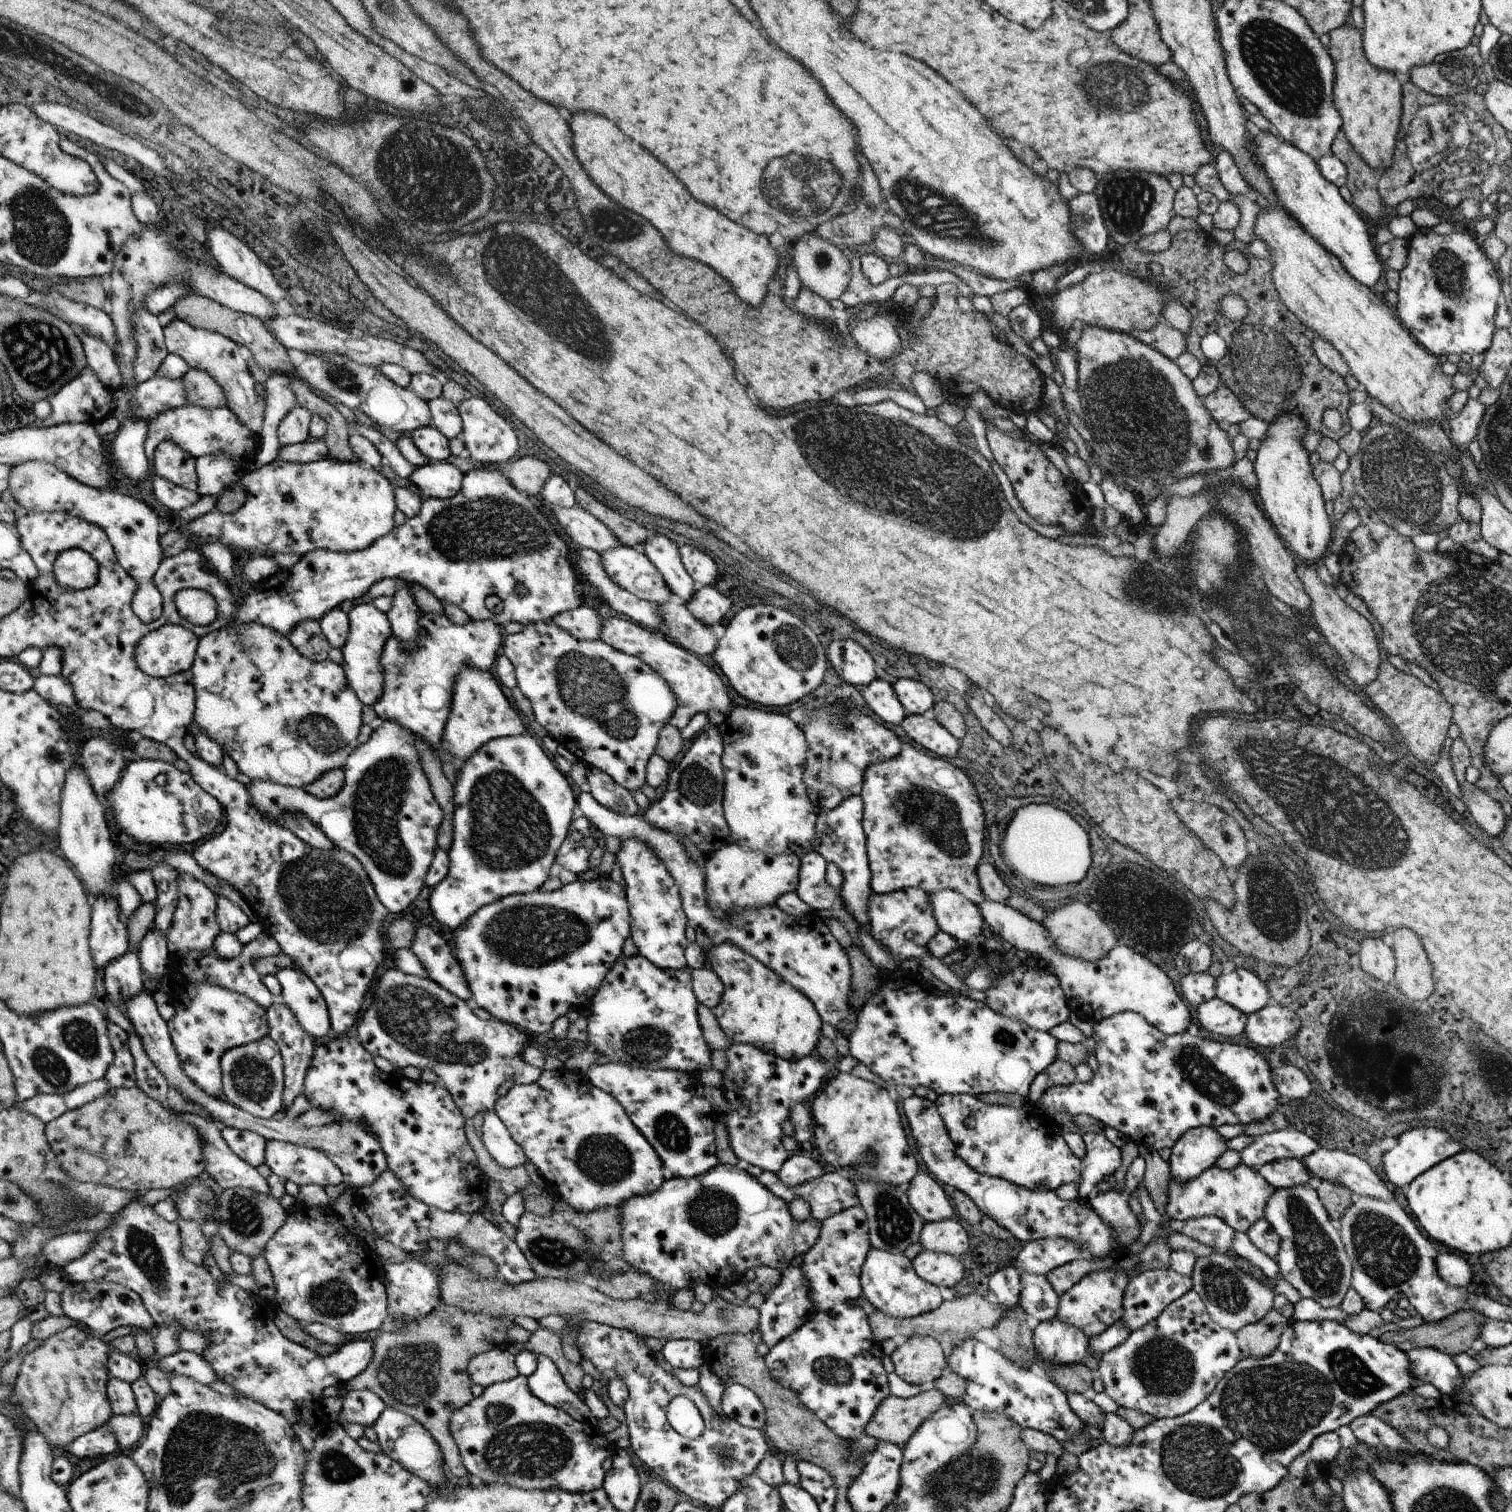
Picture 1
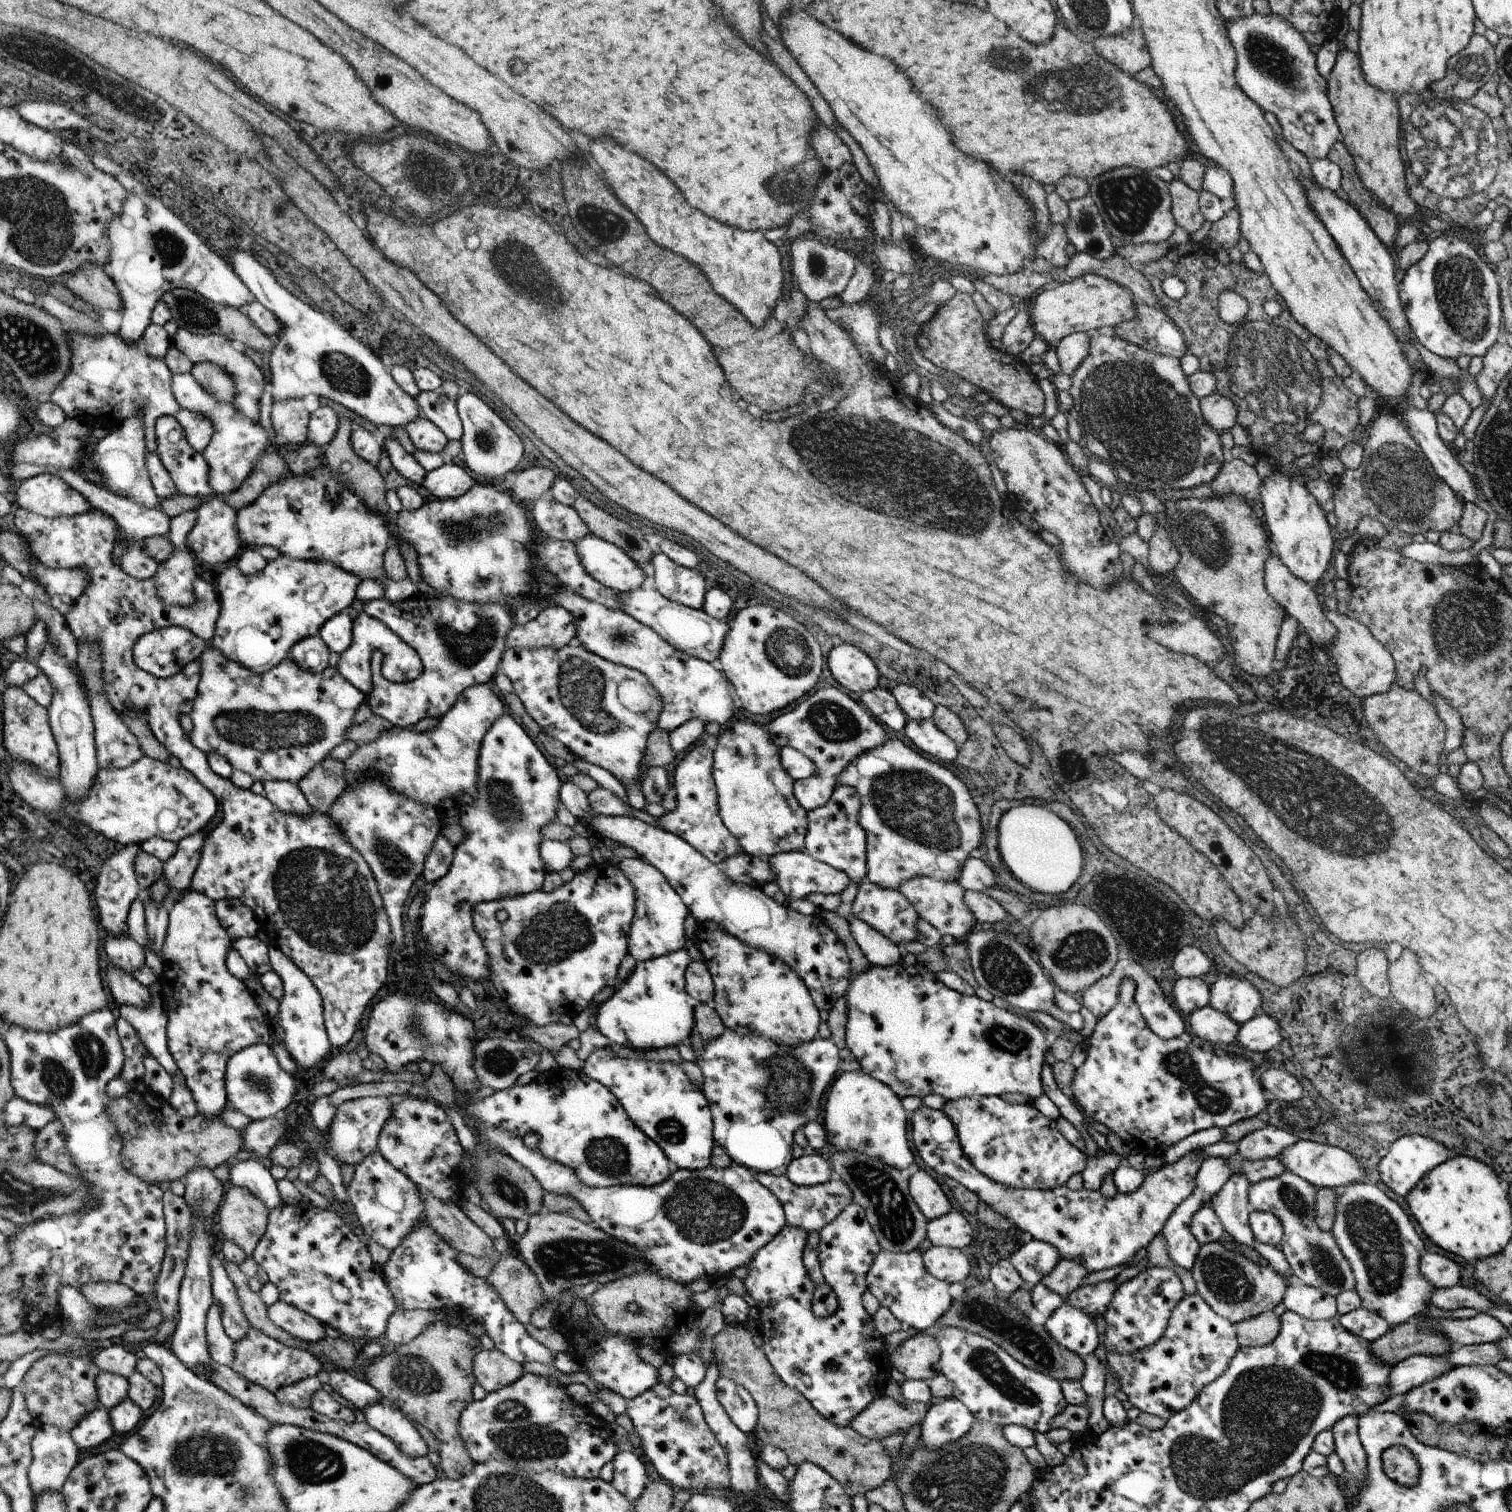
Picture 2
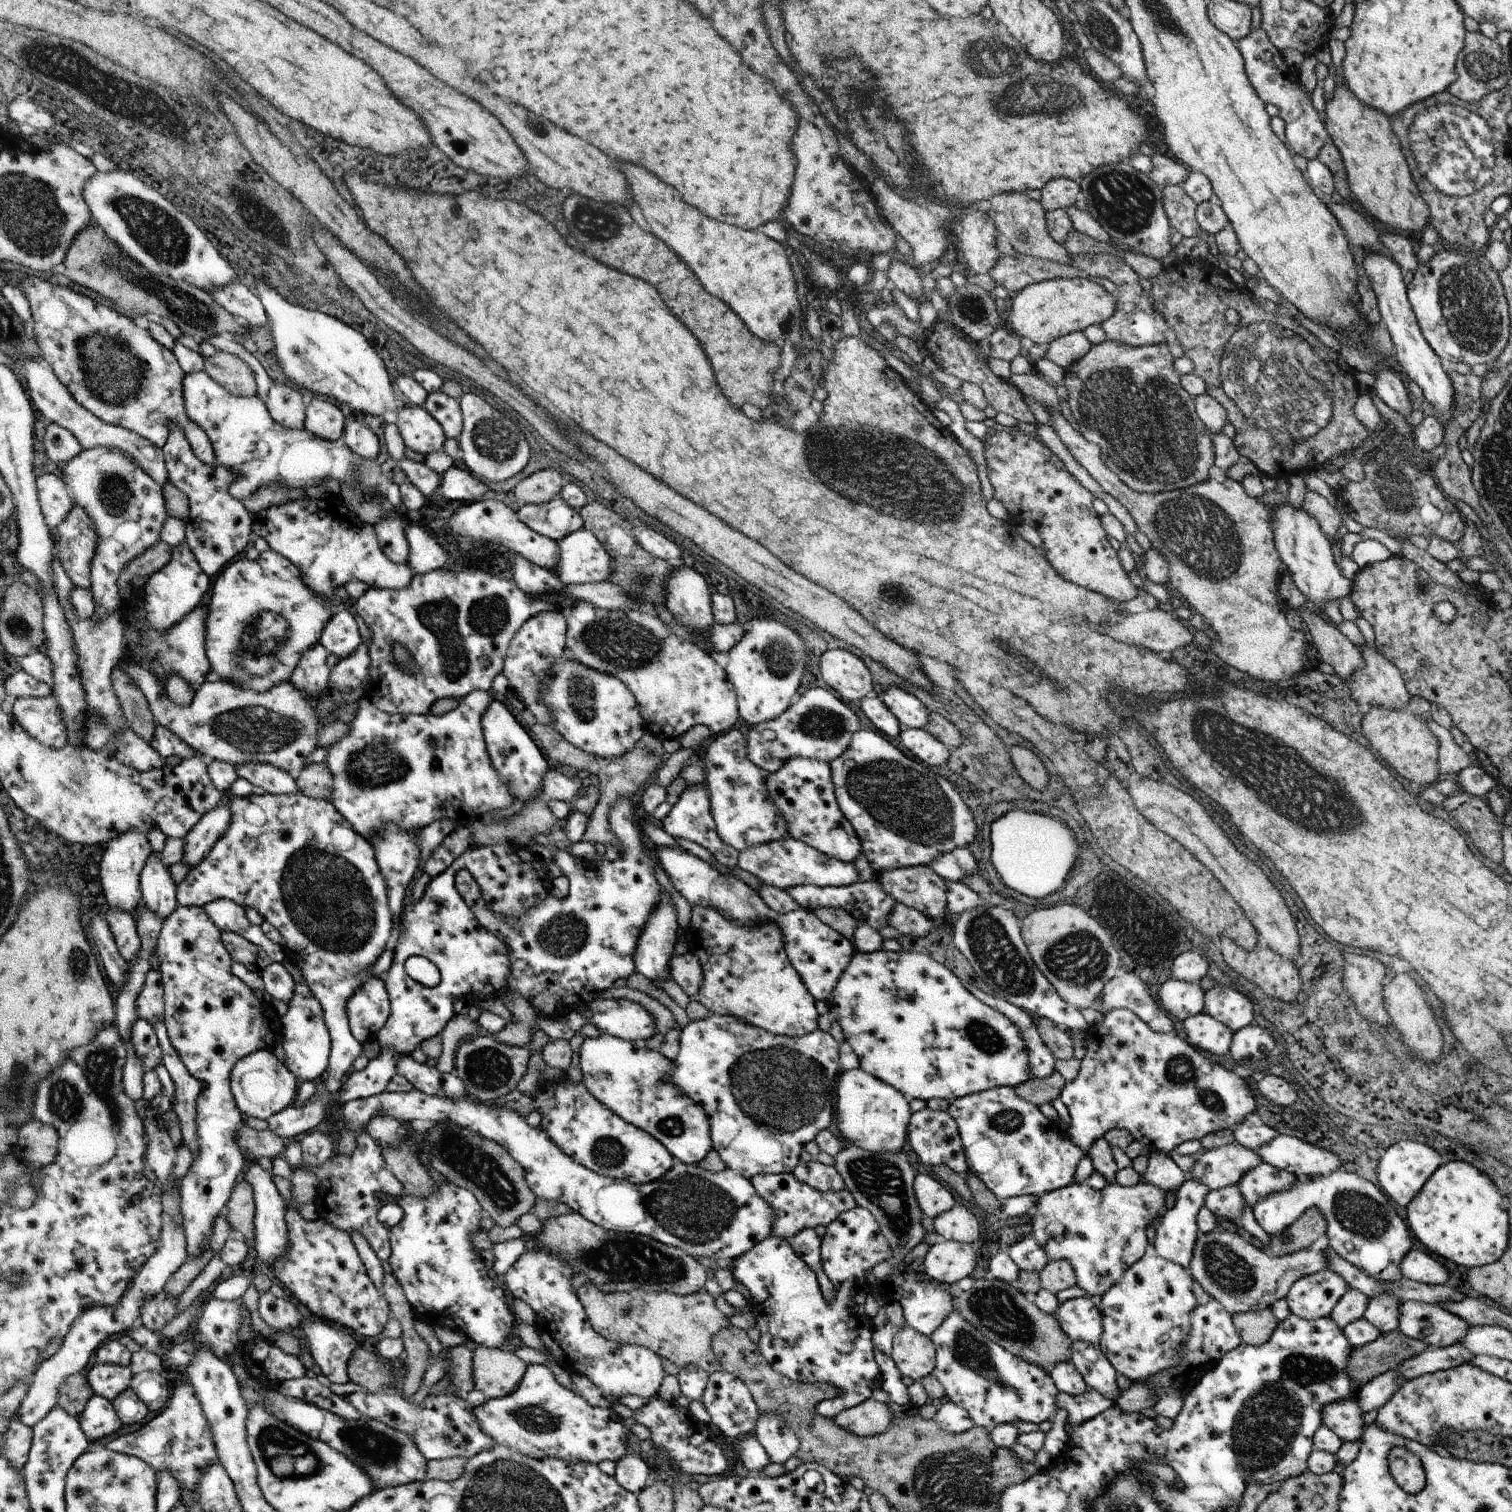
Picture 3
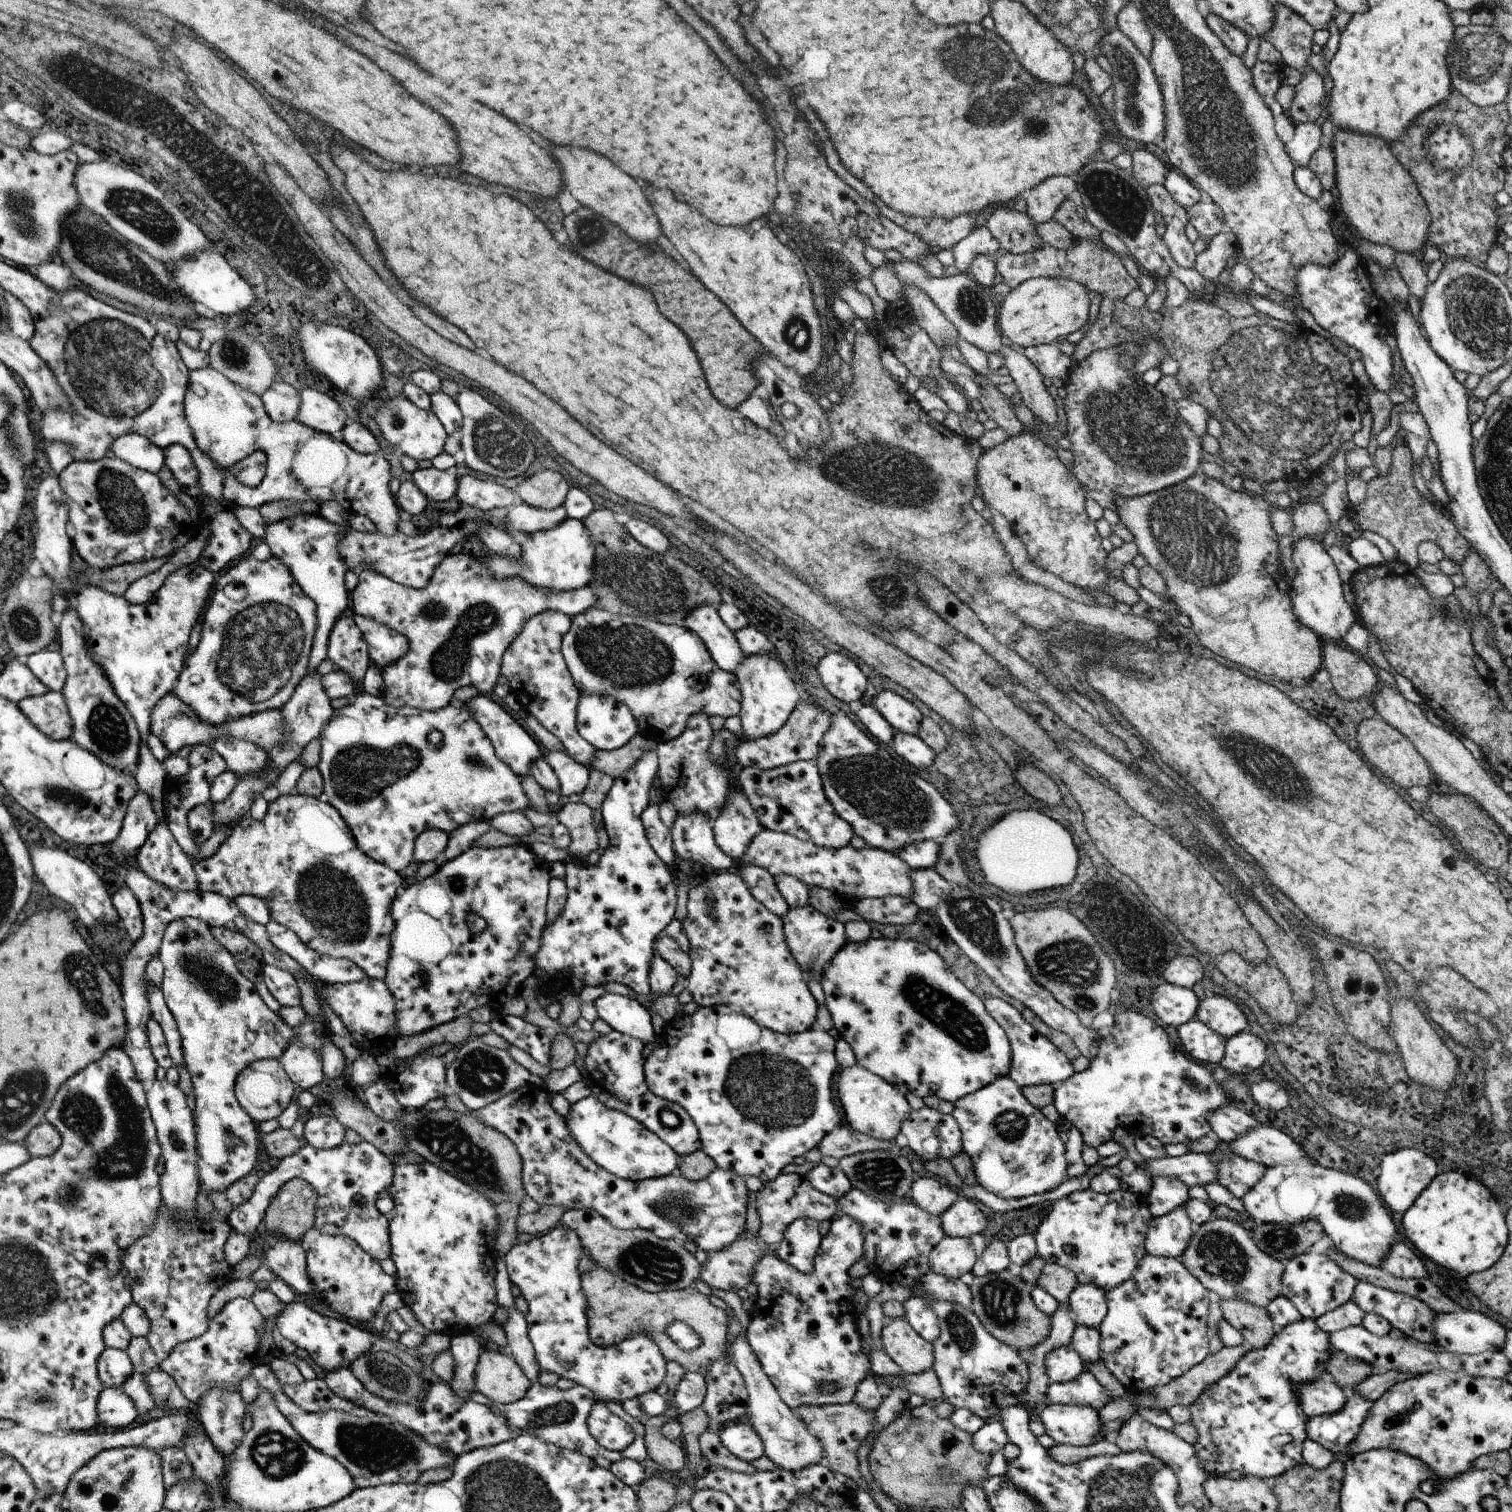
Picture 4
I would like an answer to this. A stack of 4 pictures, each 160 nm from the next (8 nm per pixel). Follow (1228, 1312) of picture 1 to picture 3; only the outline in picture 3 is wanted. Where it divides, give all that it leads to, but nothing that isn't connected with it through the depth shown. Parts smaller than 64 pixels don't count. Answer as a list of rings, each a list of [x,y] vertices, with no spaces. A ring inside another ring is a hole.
[[[1209,1232],[1199,1233],[1193,1248],[1190,1270],[1194,1281],[1198,1281],[1202,1288],[1216,1299],[1231,1315],[1261,1311],[1270,1308],[1274,1302],[1285,1299],[1291,1286],[1303,1276],[1311,1275],[1329,1268],[1329,1261],[1325,1248],[1329,1246],[1329,1238],[1324,1235],[1320,1240],[1311,1244],[1307,1249],[1300,1249],[1283,1257],[1268,1255],[1262,1247],[1241,1232]]]

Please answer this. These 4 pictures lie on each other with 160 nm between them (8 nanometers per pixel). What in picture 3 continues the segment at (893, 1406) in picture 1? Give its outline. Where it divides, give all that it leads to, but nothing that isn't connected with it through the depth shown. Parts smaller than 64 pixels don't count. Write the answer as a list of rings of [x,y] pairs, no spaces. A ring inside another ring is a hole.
[[[872,1398],[843,1411],[834,1422],[858,1436],[871,1437],[885,1433],[894,1418],[896,1417],[886,1403]]]

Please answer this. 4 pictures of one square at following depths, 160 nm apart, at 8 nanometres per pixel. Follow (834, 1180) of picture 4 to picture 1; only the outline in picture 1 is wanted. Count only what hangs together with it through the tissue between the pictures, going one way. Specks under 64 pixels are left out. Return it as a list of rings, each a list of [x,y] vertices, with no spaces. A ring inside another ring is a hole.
[[[791,1154],[776,1174],[786,1186],[793,1187],[815,1179],[827,1170],[816,1156]]]

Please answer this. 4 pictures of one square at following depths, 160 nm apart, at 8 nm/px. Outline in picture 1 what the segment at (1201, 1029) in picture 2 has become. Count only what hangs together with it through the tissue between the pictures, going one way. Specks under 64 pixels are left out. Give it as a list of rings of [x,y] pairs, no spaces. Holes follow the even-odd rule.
[[[1214,997],[1197,1006],[1198,1024],[1212,1032],[1226,1038],[1234,1038],[1245,1033],[1248,1015],[1229,1005],[1221,998]]]

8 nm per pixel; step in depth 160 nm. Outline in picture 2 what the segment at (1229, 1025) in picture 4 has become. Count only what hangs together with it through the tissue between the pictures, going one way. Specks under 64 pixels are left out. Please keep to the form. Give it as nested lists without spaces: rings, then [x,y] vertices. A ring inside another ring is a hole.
[[[1222,976],[1222,978],[1217,979],[1216,982],[1211,984],[1210,987],[1209,1005],[1212,1006],[1213,1009],[1228,1015],[1240,1026],[1247,1020],[1254,1018],[1254,1016],[1263,1009],[1263,998],[1260,991],[1247,979]]]

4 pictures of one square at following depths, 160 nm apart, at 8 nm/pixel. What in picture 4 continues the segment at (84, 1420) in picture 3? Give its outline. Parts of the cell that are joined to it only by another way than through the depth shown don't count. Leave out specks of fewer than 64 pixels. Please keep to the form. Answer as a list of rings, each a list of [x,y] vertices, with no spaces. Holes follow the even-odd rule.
[[[105,1388],[99,1400],[99,1427],[125,1429],[138,1416],[132,1398],[121,1388]]]

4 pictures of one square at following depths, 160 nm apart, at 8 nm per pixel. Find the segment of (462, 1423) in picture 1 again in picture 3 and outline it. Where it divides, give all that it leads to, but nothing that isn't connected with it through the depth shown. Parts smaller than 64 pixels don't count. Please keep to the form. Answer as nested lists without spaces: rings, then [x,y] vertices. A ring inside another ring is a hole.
[[[527,1365],[527,1372],[526,1372],[526,1376],[524,1376],[520,1386],[518,1386],[518,1388],[515,1390],[514,1393],[510,1393],[507,1394],[506,1397],[500,1397],[500,1398],[495,1398],[495,1399],[487,1399],[482,1405],[479,1405],[477,1407],[473,1407],[473,1409],[471,1410],[471,1413],[476,1417],[476,1420],[478,1421],[479,1427],[482,1429],[483,1433],[486,1433],[488,1436],[490,1436],[490,1438],[494,1439],[496,1444],[498,1445],[502,1445],[502,1446],[507,1446],[507,1447],[512,1447],[513,1449],[516,1449],[518,1452],[521,1452],[523,1455],[526,1456],[535,1456],[536,1458],[540,1457],[554,1457],[557,1459],[564,1459],[566,1462],[569,1463],[576,1463],[576,1462],[585,1462],[585,1463],[592,1463],[594,1464],[598,1464],[599,1462],[602,1462],[602,1460],[612,1460],[612,1462],[616,1462],[619,1461],[620,1458],[622,1457],[627,1457],[628,1455],[631,1455],[632,1453],[638,1453],[638,1452],[634,1452],[632,1450],[629,1450],[626,1446],[626,1442],[625,1442],[625,1436],[626,1433],[628,1431],[627,1428],[624,1428],[623,1426],[623,1422],[624,1420],[622,1420],[622,1418],[620,1418],[612,1409],[612,1407],[610,1409],[601,1409],[600,1407],[593,1407],[591,1404],[588,1404],[586,1402],[586,1400],[584,1400],[584,1398],[582,1398],[582,1396],[580,1396],[578,1393],[566,1389],[565,1387],[563,1387],[562,1385],[560,1385],[556,1379],[554,1379],[554,1374],[552,1373],[552,1371],[550,1371],[550,1368],[547,1365]]]

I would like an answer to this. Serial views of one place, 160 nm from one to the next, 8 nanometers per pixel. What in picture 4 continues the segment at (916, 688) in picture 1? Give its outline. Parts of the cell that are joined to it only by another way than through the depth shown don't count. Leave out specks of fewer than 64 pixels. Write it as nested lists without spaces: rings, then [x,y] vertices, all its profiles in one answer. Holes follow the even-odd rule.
[[[887,690],[877,693],[872,704],[896,731],[913,735],[918,734],[922,711],[915,703],[906,700],[906,698],[891,690]]]

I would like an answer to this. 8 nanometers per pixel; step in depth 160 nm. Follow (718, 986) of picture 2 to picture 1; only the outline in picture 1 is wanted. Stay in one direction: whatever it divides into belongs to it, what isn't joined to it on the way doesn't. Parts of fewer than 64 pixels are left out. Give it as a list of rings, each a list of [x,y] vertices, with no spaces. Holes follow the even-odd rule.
[[[732,943],[712,947],[706,953],[706,960],[707,967],[720,977],[724,985],[720,1004],[712,1012],[728,1038],[789,1061],[797,1061],[814,1052],[822,1036],[822,1019],[807,995]]]

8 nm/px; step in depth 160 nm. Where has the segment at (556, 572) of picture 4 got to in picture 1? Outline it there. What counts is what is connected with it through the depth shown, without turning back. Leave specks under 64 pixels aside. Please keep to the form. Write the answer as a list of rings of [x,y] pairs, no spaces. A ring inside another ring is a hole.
[[[620,545],[600,554],[604,568],[612,580],[633,595],[655,603],[670,600],[673,594],[671,587],[655,563],[643,552]]]

